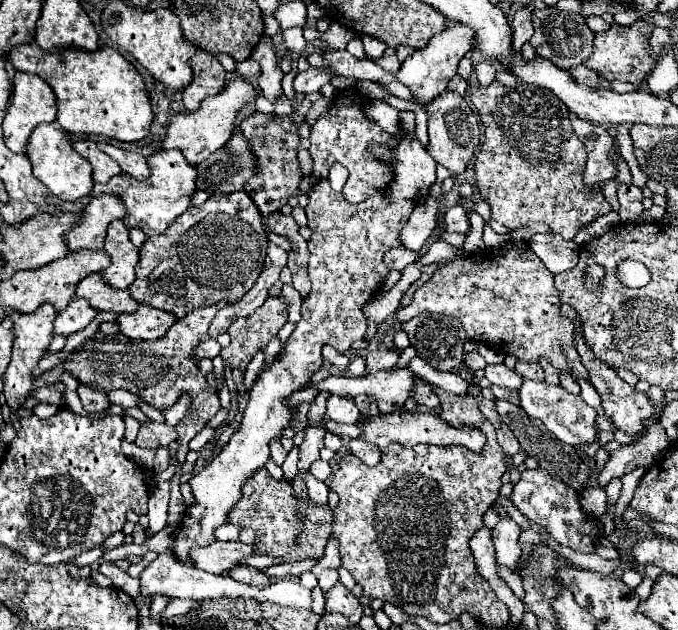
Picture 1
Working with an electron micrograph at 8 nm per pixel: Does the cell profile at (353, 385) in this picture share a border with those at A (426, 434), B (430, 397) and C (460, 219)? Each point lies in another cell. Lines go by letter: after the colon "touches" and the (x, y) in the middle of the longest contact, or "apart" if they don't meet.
A: touches (392, 412)
B: touches (410, 386)
C: apart

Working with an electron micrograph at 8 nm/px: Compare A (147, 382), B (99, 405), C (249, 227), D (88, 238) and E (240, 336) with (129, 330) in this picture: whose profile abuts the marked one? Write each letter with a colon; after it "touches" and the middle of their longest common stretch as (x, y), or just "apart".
A: touches (154, 339)
B: apart
C: touches (159, 309)
D: apart
E: apart

